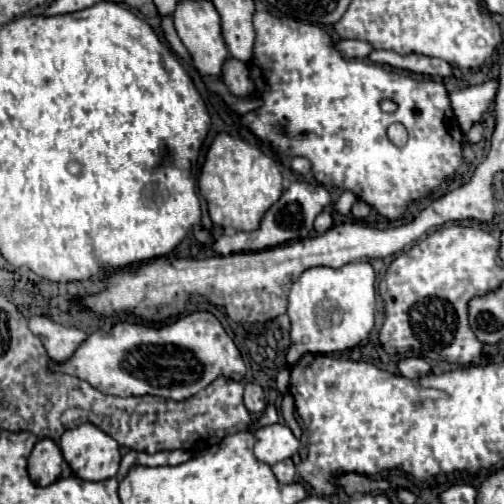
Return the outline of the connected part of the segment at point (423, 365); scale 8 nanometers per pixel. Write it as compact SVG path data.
M417 356L401 360L401 362L399 362L399 370L401 370L401 374L403 374L405 378L411 378L411 380L417 380L417 378L427 376L427 374L433 372L431 366L429 366L423 358L417 358Z

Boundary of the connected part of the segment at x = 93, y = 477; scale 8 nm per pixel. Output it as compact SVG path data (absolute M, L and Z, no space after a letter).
M93 424L71 428L61 436L59 446L65 462L81 480L99 482L117 474L121 462L119 446L111 436L93 428Z

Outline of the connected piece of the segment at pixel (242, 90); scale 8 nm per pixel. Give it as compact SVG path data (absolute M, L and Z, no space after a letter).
M229 58L223 68L223 84L229 88L233 96L239 98L253 98L255 84L249 76L249 66L235 58Z

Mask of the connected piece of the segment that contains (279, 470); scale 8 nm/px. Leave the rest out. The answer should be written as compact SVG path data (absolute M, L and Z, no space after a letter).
M283 460L283 462L273 466L273 474L277 476L277 480L281 484L289 484L289 482L295 480L295 466L293 466L291 460Z

